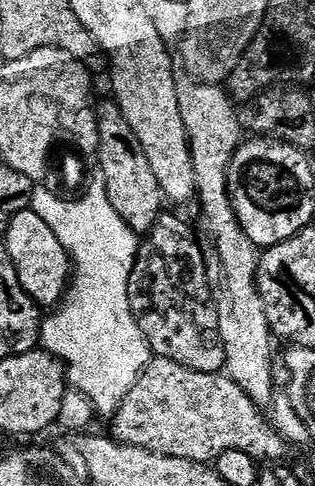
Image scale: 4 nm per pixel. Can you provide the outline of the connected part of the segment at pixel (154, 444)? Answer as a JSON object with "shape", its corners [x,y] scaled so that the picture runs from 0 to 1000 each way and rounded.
{"shape":[[[505,737],[473,741],[349,872],[349,895],[378,914],[654,957],[717,926],[768,926],[841,951],[895,944],[921,924],[860,862],[717,770],[603,761]]]}

